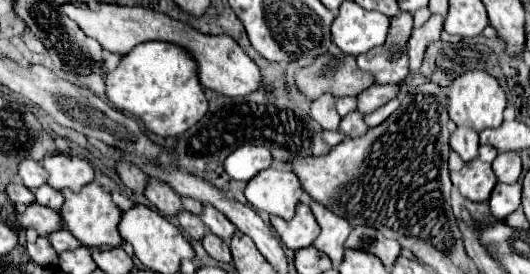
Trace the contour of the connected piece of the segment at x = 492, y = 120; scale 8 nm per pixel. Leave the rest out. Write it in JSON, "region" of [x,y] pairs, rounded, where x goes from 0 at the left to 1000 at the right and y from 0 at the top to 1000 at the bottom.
{"region":[[[909,255],[875,263],[845,321],[845,416],[860,453],[857,496],[849,496],[849,533],[868,562],[875,591],[902,569],[902,489],[913,467],[940,467],[947,453],[947,409],[955,394],[955,343],[943,321],[940,292]]]}

